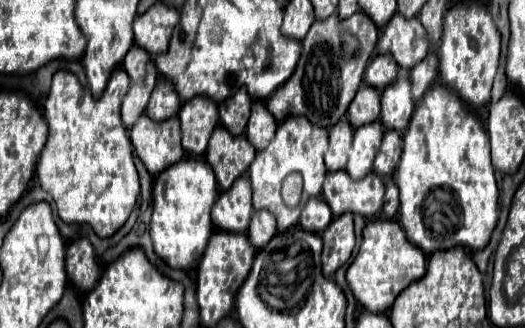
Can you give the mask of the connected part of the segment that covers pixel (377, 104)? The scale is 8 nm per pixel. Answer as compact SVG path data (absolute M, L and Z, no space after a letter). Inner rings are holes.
M361 84L355 100L351 102L351 106L347 110L347 118L351 120L351 126L357 128L359 124L377 120L379 112L381 112L381 94L375 92L375 88Z

